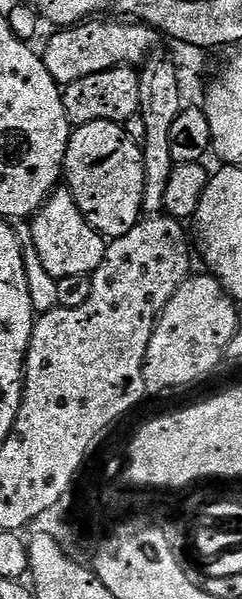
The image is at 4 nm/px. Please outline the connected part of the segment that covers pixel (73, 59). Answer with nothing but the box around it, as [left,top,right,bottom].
[41,20,161,88]

